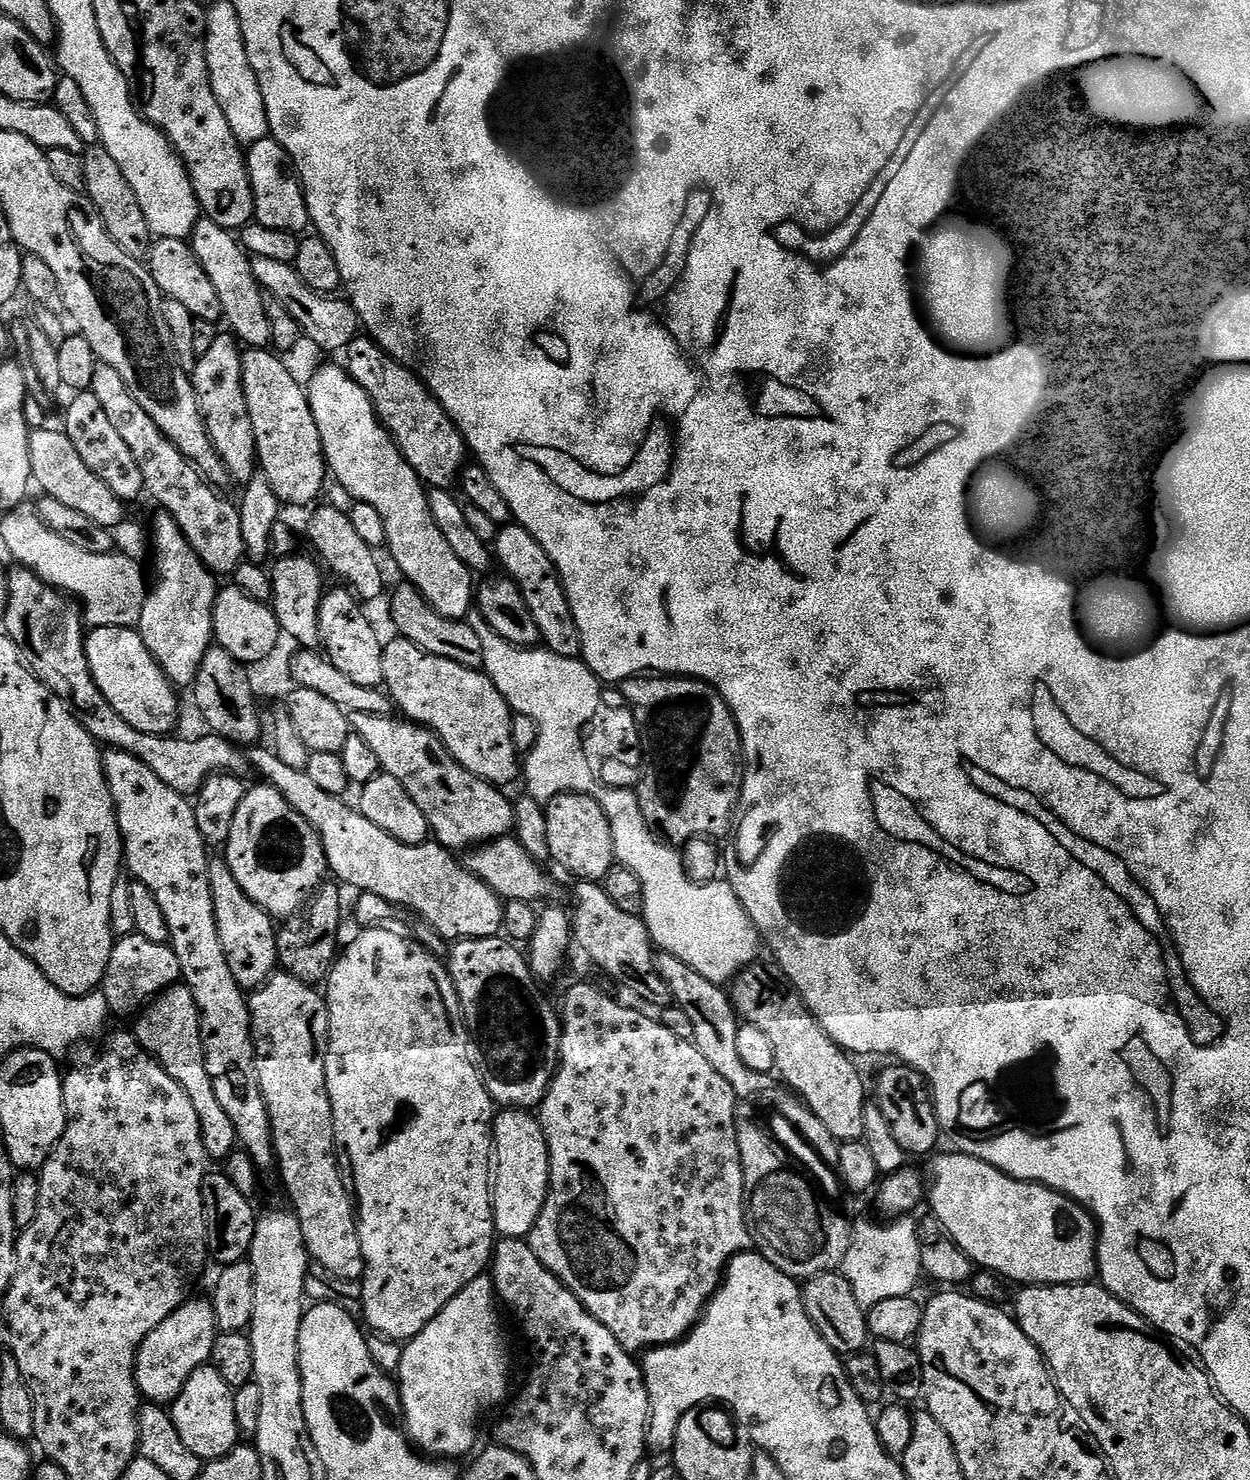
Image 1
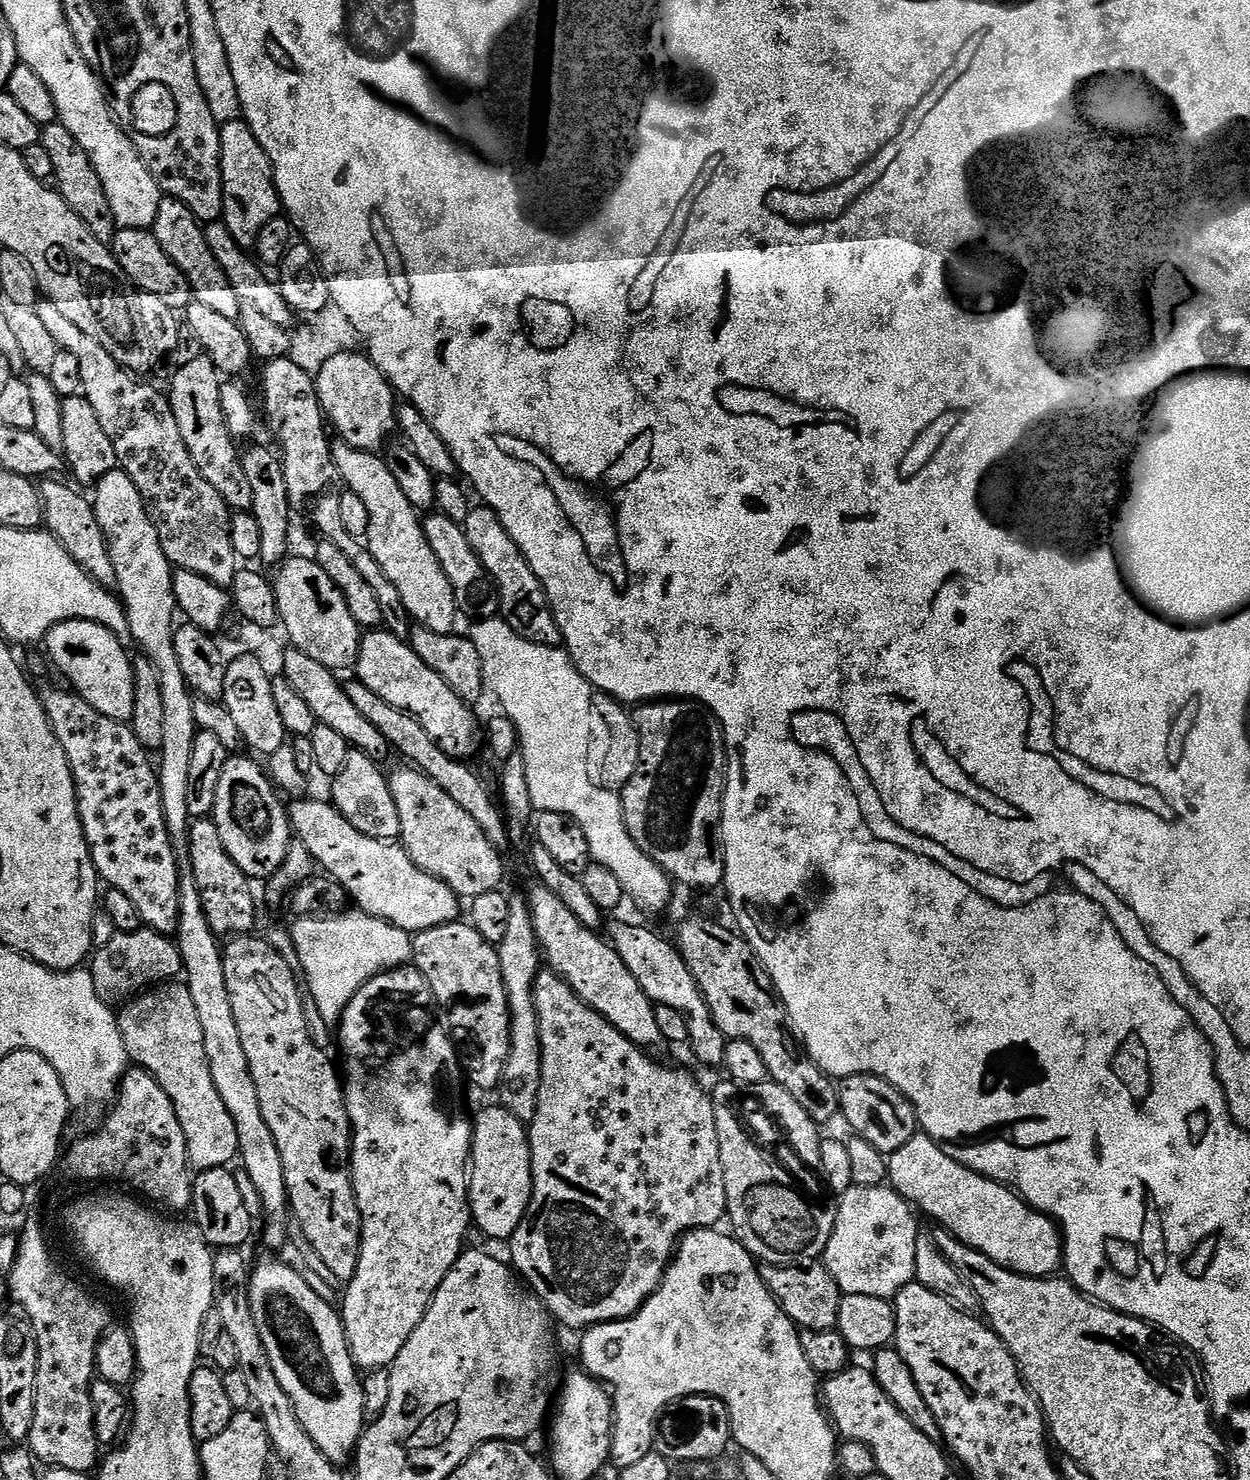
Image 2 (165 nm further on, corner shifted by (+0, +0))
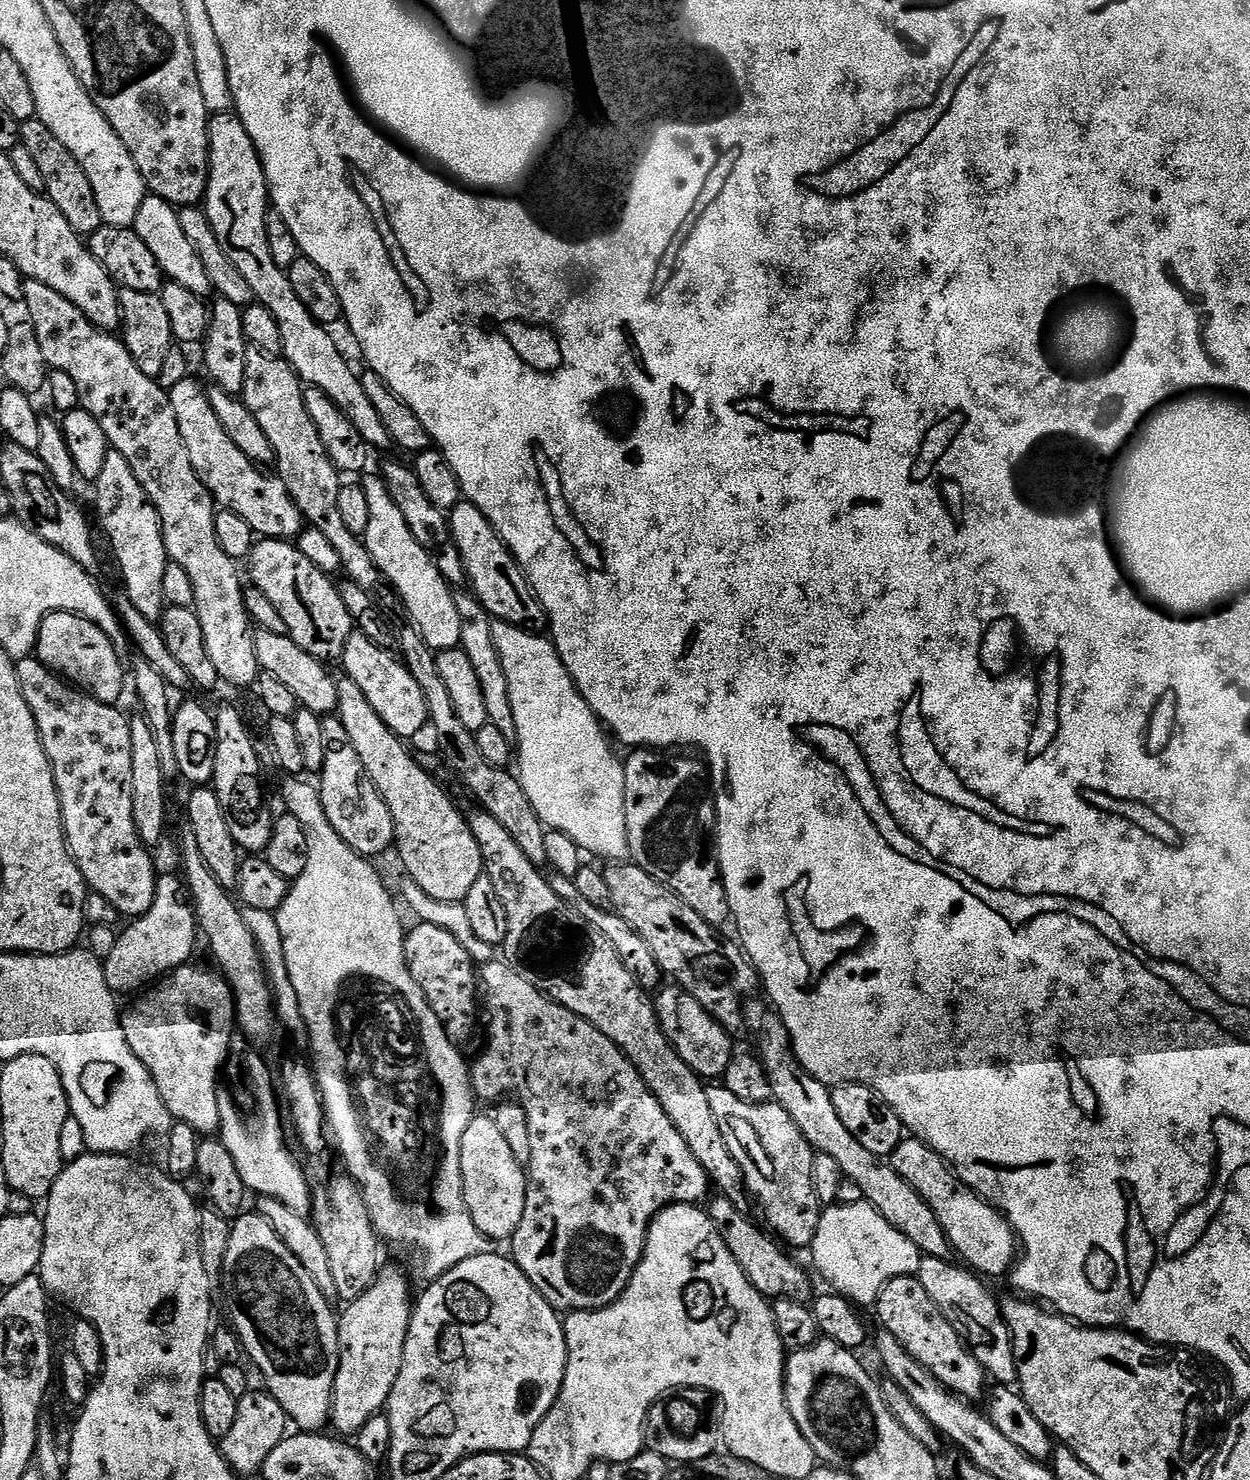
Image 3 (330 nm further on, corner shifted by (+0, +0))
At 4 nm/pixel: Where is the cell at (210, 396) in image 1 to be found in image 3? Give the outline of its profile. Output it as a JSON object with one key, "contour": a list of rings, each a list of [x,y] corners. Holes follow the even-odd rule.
{"contour":[[[187,378],[174,386],[168,397],[174,406],[174,418],[178,418],[178,430],[182,430],[186,454],[190,454],[190,462],[198,478],[202,478],[217,505],[248,522],[257,537],[295,541],[304,531],[306,521],[294,498],[290,498],[279,476],[267,476],[261,465],[252,463],[242,450],[238,450],[238,446],[234,446],[234,442],[230,442],[226,430],[222,430],[222,422],[218,422],[210,406],[205,385],[200,385],[194,378]]]}

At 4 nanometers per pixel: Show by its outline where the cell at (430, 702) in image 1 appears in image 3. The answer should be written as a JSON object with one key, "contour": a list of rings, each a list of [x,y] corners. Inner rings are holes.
{"contour":[[[356,630],[346,642],[343,664],[343,675],[351,678],[362,689],[362,694],[366,694],[370,706],[374,706],[378,718],[382,718],[382,722],[390,726],[395,736],[409,738],[408,736],[416,736],[423,728],[429,727],[428,707],[422,694],[422,686],[418,686],[414,674],[410,674],[410,670],[399,655],[374,646],[370,638],[366,638]]]}

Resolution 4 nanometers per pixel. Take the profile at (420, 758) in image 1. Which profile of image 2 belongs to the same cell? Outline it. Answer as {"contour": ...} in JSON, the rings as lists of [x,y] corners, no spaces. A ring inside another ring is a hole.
{"contour":[[[289,647],[282,676],[283,679],[290,682],[290,686],[294,686],[294,690],[298,690],[298,694],[306,702],[306,706],[310,706],[310,710],[314,710],[317,721],[330,726],[330,730],[342,734],[342,738],[346,738],[346,742],[355,751],[364,752],[377,762],[383,761],[383,756],[390,752],[390,745],[386,742],[386,738],[382,738],[382,734],[378,734],[378,730],[373,724],[366,722],[366,718],[362,718],[362,714],[358,714],[354,702],[350,702],[347,687],[336,681],[339,679],[337,673],[332,669],[322,666],[322,662],[314,662],[314,658],[310,658],[310,654],[302,654],[297,648]]]}

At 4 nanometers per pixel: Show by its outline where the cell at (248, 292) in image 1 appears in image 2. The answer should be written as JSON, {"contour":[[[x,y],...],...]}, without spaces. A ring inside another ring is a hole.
{"contour":[[[164,196],[150,230],[154,234],[154,238],[158,238],[158,246],[162,246],[162,250],[166,250],[166,254],[172,259],[174,266],[178,266],[178,270],[182,270],[182,274],[186,274],[192,287],[195,303],[210,306],[210,310],[231,320],[239,321],[241,302],[238,294],[234,294],[234,286],[230,286],[222,266],[218,266],[218,258],[214,258],[214,254],[210,254],[210,246],[204,237],[204,228],[195,214],[173,196]]]}

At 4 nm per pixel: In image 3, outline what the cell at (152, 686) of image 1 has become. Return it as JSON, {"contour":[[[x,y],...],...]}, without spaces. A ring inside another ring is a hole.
{"contour":[[[52,612],[42,622],[36,639],[35,655],[57,676],[71,682],[79,691],[86,692],[103,704],[119,705],[126,688],[126,674],[110,638],[86,618],[75,612]]]}

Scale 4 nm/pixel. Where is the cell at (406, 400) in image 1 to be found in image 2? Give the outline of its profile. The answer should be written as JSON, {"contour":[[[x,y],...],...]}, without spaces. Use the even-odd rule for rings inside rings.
{"contour":[[[363,351],[334,354],[326,366],[314,373],[314,379],[327,423],[335,435],[336,432],[340,435],[337,437],[343,443],[363,452],[374,453],[379,453],[389,443],[388,435],[398,428],[398,396],[382,370],[378,370],[378,366],[374,366]]]}

